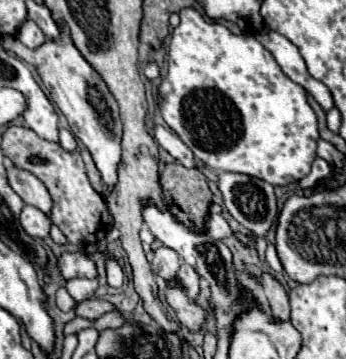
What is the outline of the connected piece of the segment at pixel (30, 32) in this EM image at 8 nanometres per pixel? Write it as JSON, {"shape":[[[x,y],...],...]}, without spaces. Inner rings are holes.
{"shape":[[[27,18],[27,20],[19,26],[17,38],[19,38],[27,48],[39,48],[39,46],[45,42],[45,36],[41,34],[41,28],[39,28],[31,18]]]}

